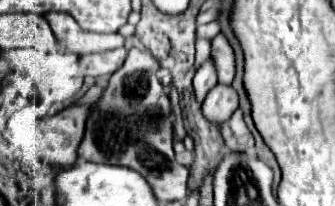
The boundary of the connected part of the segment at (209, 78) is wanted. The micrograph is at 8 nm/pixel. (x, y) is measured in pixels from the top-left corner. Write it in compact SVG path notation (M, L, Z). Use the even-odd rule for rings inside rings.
M208 58L208 62L204 62L204 66L200 66L198 72L196 72L196 76L194 76L194 94L196 94L198 102L204 100L206 92L212 86L216 86L216 82L218 82L218 74L216 74L212 58Z

